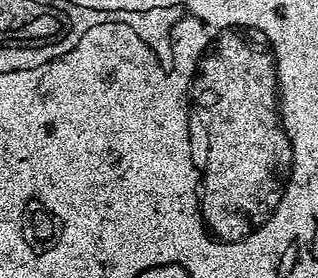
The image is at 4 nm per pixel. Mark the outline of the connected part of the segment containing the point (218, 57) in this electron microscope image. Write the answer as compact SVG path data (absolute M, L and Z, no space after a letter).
M253 29L224 31L214 40L210 50L203 55L198 63L198 71L194 75L194 82L190 85L190 140L192 141L192 153L200 164L202 220L206 223L210 234L221 239L223 243L237 243L240 239L253 236L259 227L263 227L274 216L274 210L278 208L282 194L286 192L286 181L290 178L290 166L294 162L292 161L292 145L288 141L280 118L279 91L280 63L276 58L275 48L263 31Z

